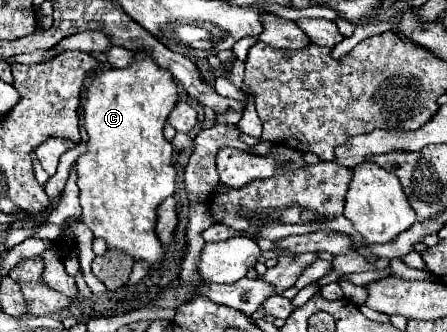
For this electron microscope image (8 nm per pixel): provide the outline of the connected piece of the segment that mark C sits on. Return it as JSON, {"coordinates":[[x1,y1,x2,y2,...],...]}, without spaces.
{"coordinates":[[133,52,133,60,127,68,107,68,97,74,85,92,83,126,89,136,87,152,77,158,77,186,83,214,79,220,91,228,95,238,103,238,107,248,123,250,135,260,155,264,163,258,163,246,155,236,155,212,157,206,175,192,175,168,171,166,171,142,165,140,163,128,169,112,179,100,179,86,173,74,159,66,151,54]]}

